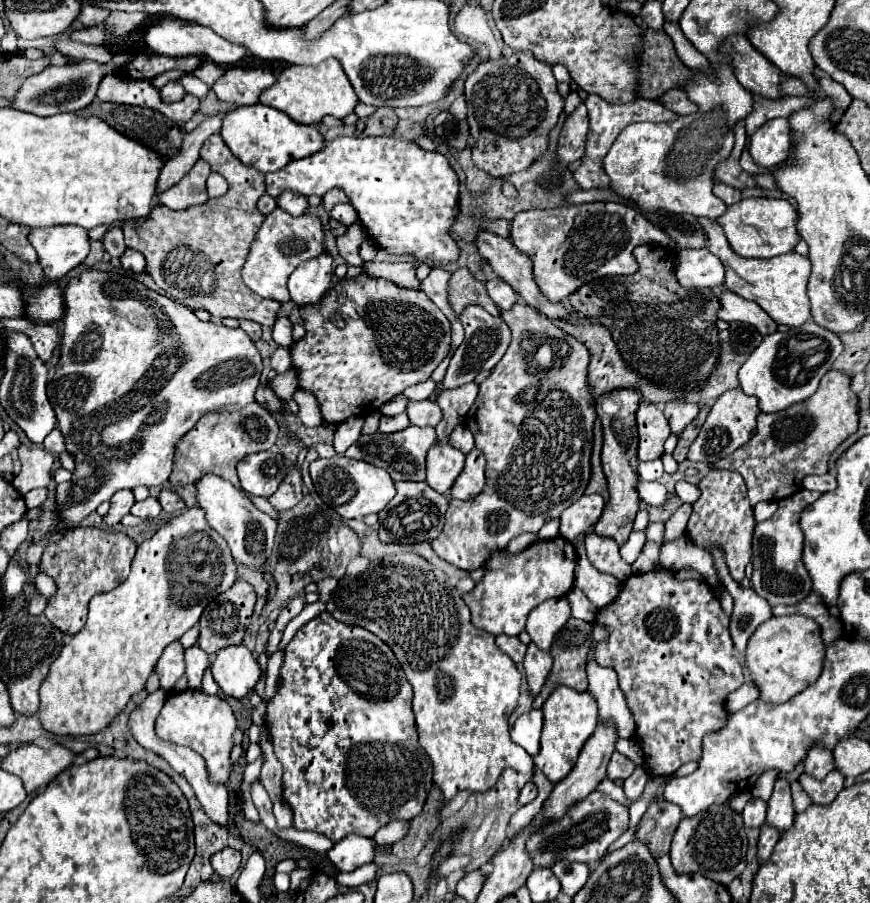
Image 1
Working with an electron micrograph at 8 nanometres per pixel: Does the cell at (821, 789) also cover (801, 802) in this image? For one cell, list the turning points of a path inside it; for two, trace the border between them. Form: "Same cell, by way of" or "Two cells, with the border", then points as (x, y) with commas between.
Two cells, with the border (798, 781), (801, 784), (801, 789), (805, 790), (805, 793), (812, 799), (813, 803)

